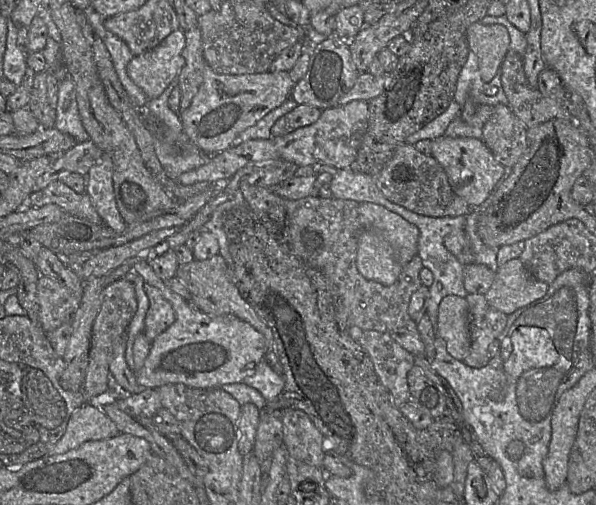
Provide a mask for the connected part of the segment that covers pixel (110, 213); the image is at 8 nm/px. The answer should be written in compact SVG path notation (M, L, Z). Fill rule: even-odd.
M105 154L87 174L86 194L91 197L94 207L103 223L112 230L123 233L127 229L116 205L113 187L114 162L111 154Z

